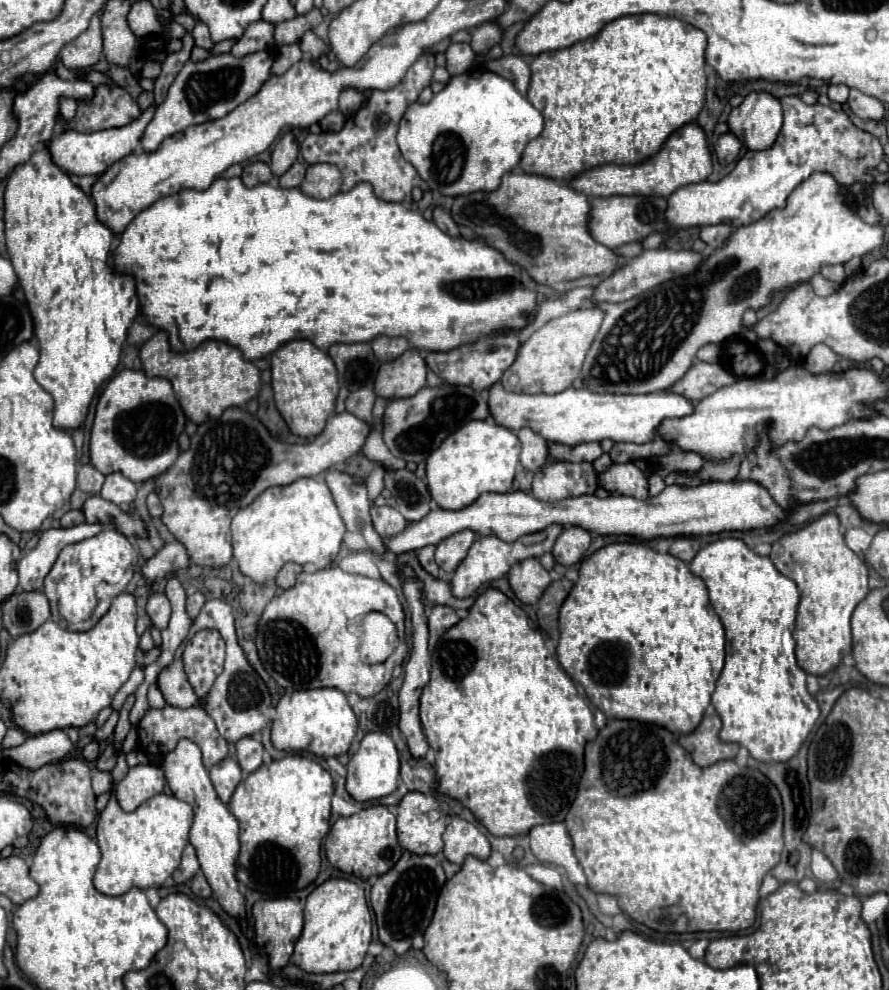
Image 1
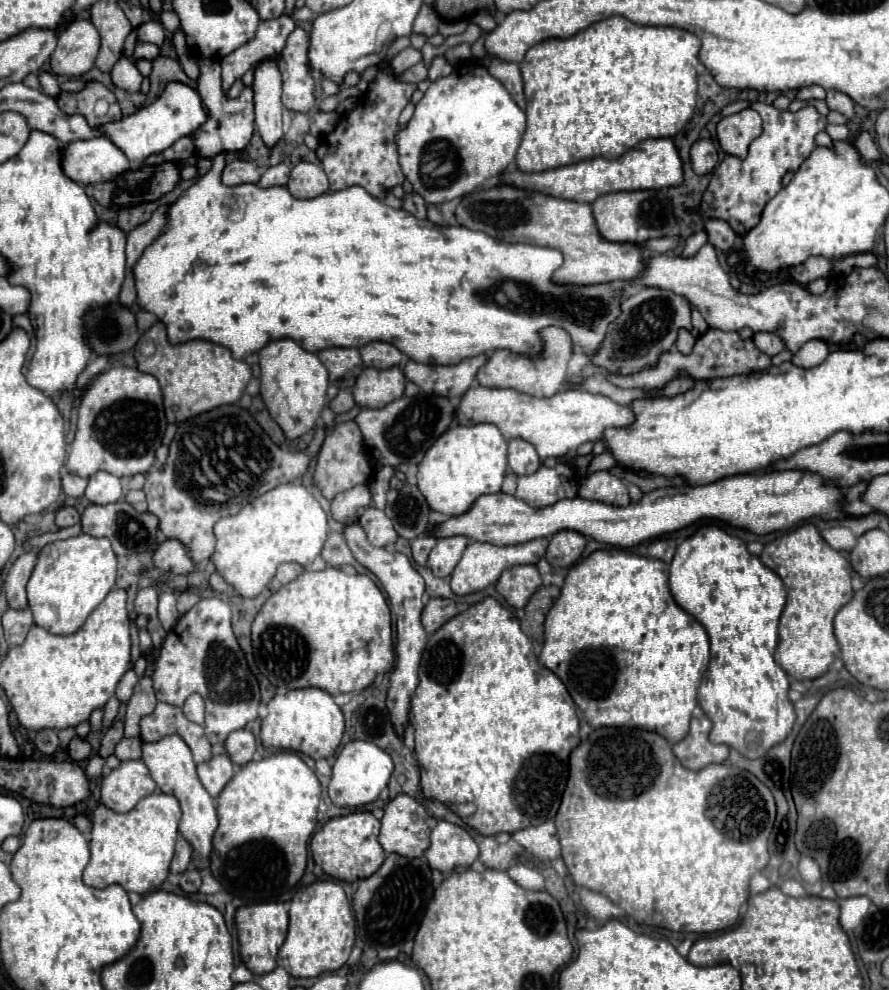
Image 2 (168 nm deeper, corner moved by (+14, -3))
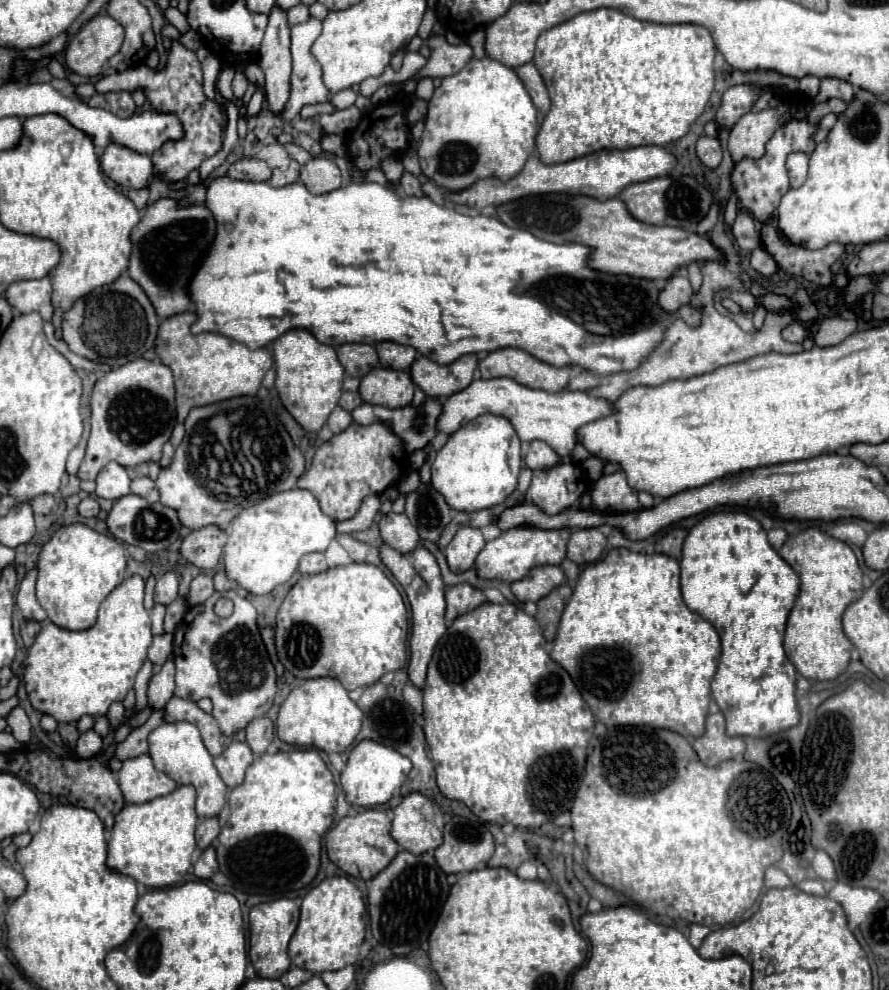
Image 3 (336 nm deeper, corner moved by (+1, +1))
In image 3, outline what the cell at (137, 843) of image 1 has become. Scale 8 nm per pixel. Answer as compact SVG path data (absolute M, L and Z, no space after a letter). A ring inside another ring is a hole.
M179 786L167 796L145 804L127 804L117 816L109 838L107 868L135 878L147 888L165 888L181 882L195 850L195 788Z

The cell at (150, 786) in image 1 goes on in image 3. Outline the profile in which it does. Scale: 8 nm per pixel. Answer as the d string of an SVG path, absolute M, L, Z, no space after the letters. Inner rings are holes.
M149 756L125 760L123 768L117 772L117 782L127 804L143 804L177 788L169 776L155 770Z

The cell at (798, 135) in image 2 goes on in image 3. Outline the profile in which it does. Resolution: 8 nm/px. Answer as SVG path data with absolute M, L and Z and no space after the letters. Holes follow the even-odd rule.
M789 120L783 126L779 126L775 130L775 134L771 136L771 140L767 142L767 152L763 158L759 160L751 160L745 158L741 162L735 164L733 172L731 172L731 188L735 192L735 196L739 198L741 206L757 220L757 222L767 222L771 220L771 216L777 212L777 206L783 198L783 194L789 190L789 176L787 176L787 168L785 168L785 160L791 152L805 152L811 154L817 146L817 142L813 140L815 132L819 130L817 124L811 124L809 120Z

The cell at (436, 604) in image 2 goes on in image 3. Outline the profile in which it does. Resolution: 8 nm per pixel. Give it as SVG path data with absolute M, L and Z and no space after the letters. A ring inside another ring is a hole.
M457 584L447 588L445 592L445 602L447 602L447 610L445 610L445 620L451 622L457 616L477 608L479 604L485 602L485 596L481 590L469 586L469 584Z

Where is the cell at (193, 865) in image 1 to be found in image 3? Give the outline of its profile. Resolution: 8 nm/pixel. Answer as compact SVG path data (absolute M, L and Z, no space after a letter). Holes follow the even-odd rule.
M203 818L197 824L197 832L195 832L195 840L197 840L197 848L203 852L205 848L209 848L211 840L217 838L219 834L219 818Z

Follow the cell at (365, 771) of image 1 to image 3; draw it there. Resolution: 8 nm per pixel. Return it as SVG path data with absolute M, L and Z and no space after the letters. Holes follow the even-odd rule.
M361 740L351 750L347 768L341 772L341 786L343 786L347 802L351 802L355 806L371 808L377 804L385 804L405 782L409 770L411 770L411 760L405 758L403 754L399 754L397 750L383 746L375 740Z

